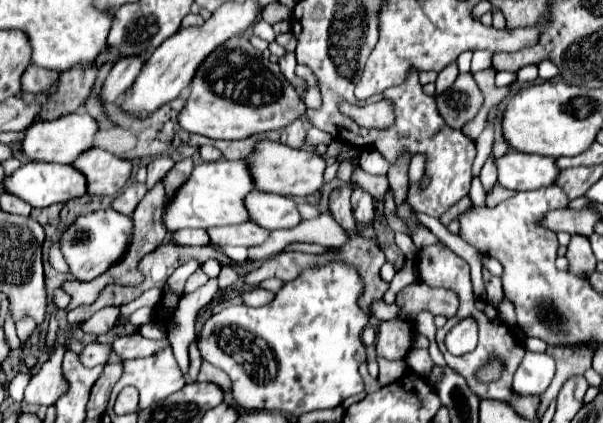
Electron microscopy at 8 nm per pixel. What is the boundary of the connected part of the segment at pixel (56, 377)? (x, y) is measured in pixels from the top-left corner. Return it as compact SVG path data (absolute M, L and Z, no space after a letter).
M56 345L52 349L48 361L32 375L32 379L24 391L26 403L50 406L68 391L68 381L62 375L64 351L66 351L64 347Z

